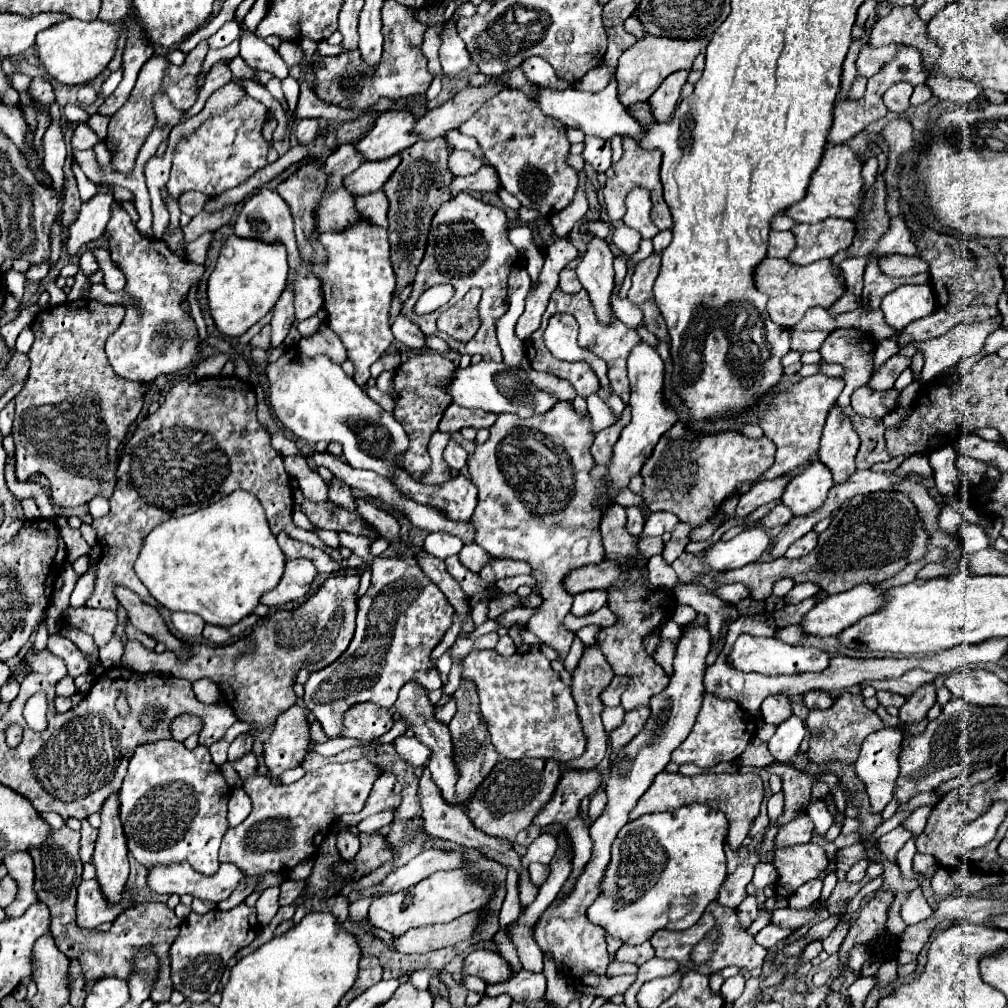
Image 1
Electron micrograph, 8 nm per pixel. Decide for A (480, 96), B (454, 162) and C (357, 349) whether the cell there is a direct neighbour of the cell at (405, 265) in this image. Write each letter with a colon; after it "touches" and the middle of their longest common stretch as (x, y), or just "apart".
A: touches (432, 139)
B: touches (447, 165)
C: touches (390, 259)

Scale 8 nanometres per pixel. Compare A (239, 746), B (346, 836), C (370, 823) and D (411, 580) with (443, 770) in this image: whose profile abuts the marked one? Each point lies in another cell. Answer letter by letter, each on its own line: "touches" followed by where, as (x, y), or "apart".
A: apart
B: apart
C: apart
D: touches (405, 684)

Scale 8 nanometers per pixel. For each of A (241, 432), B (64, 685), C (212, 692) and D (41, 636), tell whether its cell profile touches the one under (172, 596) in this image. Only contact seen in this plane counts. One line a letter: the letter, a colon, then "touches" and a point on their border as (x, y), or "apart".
A: touches (192, 513)
B: apart
C: apart
D: apart

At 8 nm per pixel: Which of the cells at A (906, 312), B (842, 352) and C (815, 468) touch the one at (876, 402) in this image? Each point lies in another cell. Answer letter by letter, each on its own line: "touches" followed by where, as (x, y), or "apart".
A: apart
B: touches (853, 392)
C: apart

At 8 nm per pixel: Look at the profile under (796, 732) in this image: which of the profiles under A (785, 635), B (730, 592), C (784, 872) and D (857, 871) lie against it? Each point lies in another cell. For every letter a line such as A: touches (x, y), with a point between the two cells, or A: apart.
A: apart
B: apart
C: apart
D: apart

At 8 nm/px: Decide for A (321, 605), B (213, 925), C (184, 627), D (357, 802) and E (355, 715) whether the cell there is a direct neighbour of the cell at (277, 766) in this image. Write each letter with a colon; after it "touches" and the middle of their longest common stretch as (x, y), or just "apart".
A: touches (273, 724)
B: apart
C: apart
D: touches (272, 781)
E: apart

